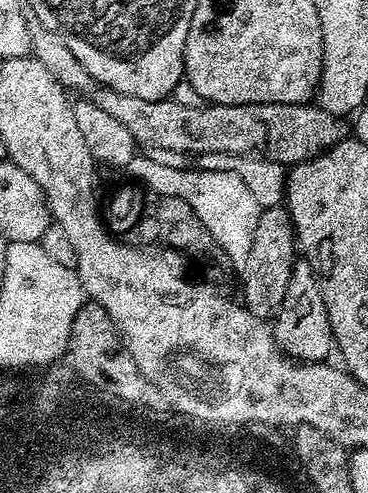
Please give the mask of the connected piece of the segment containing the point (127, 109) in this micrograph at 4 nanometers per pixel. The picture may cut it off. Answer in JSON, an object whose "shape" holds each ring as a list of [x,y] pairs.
{"shape":[[[99,87],[96,103],[100,110],[104,110],[116,122],[128,126],[128,134],[132,134],[135,145],[143,149],[159,148],[160,150],[180,150],[187,154],[228,154],[229,156],[258,157],[274,160],[283,166],[303,164],[305,160],[312,160],[322,152],[334,148],[347,139],[348,124],[345,119],[339,118],[332,112],[314,102],[305,104],[212,104],[207,103],[206,108],[194,108],[193,103],[183,102],[178,98],[164,100],[145,100],[136,98],[132,94],[120,94],[110,88]]]}

